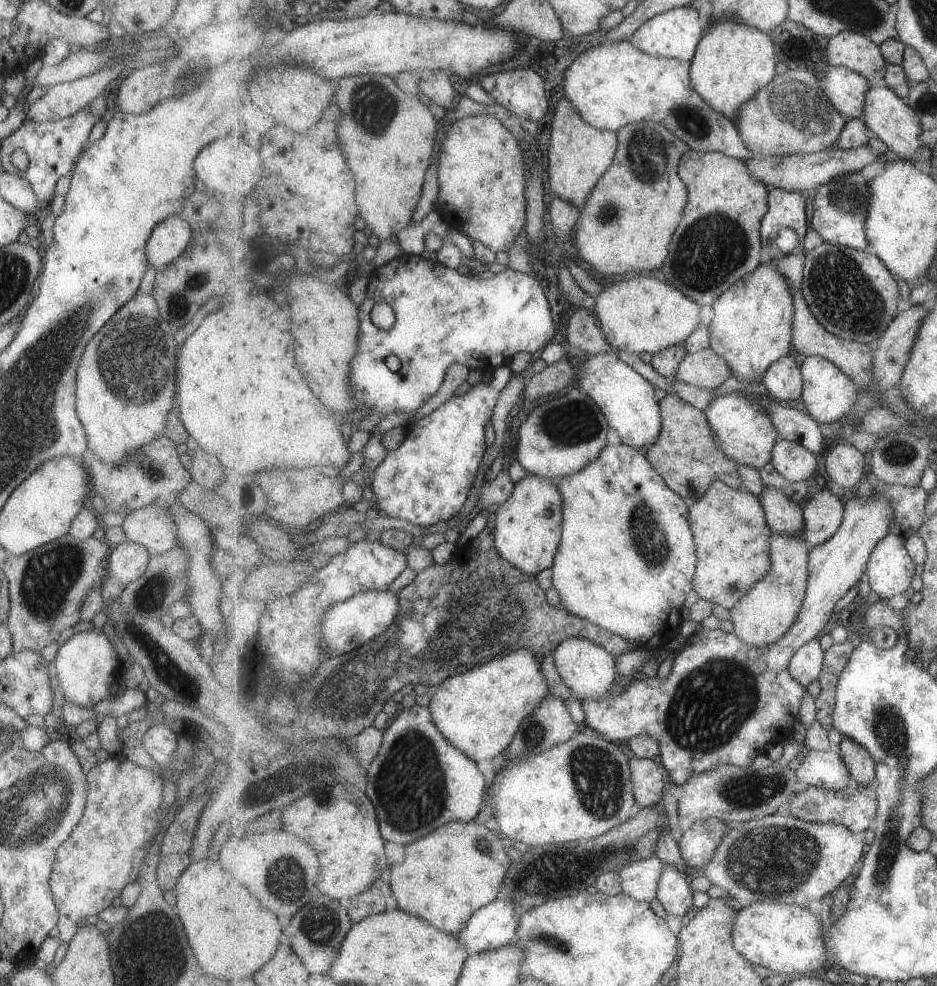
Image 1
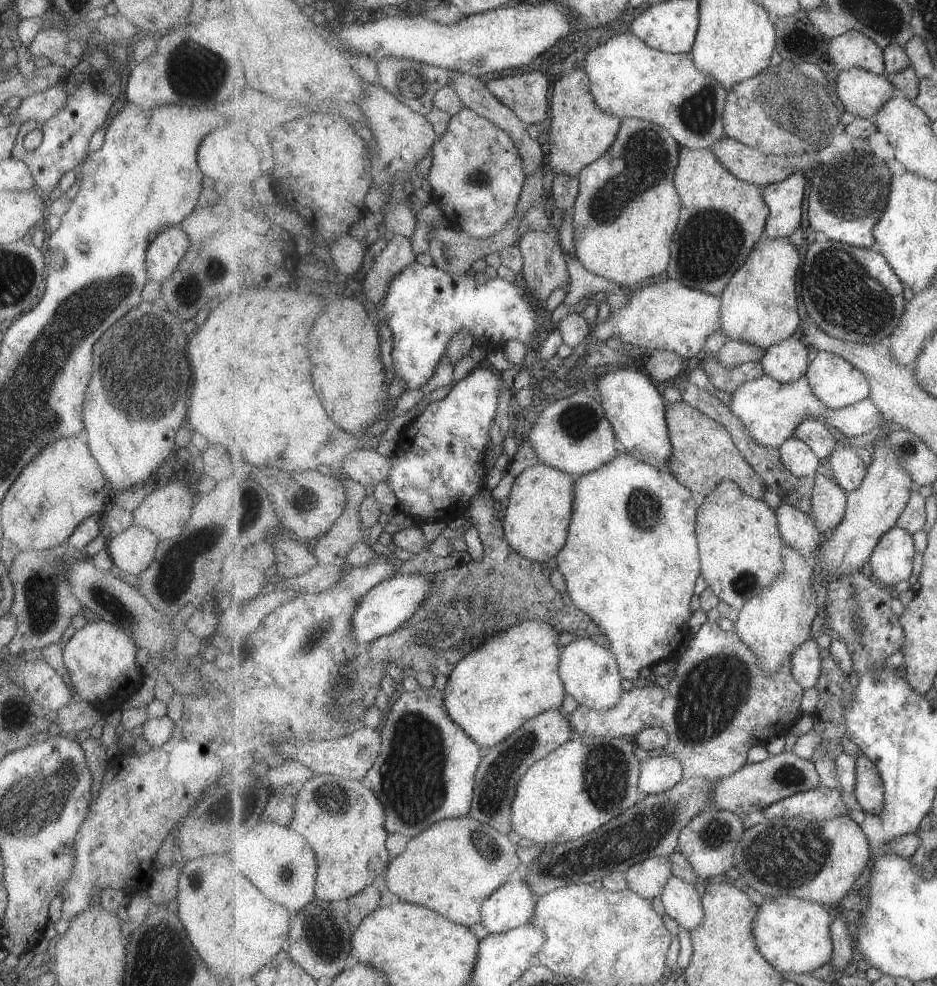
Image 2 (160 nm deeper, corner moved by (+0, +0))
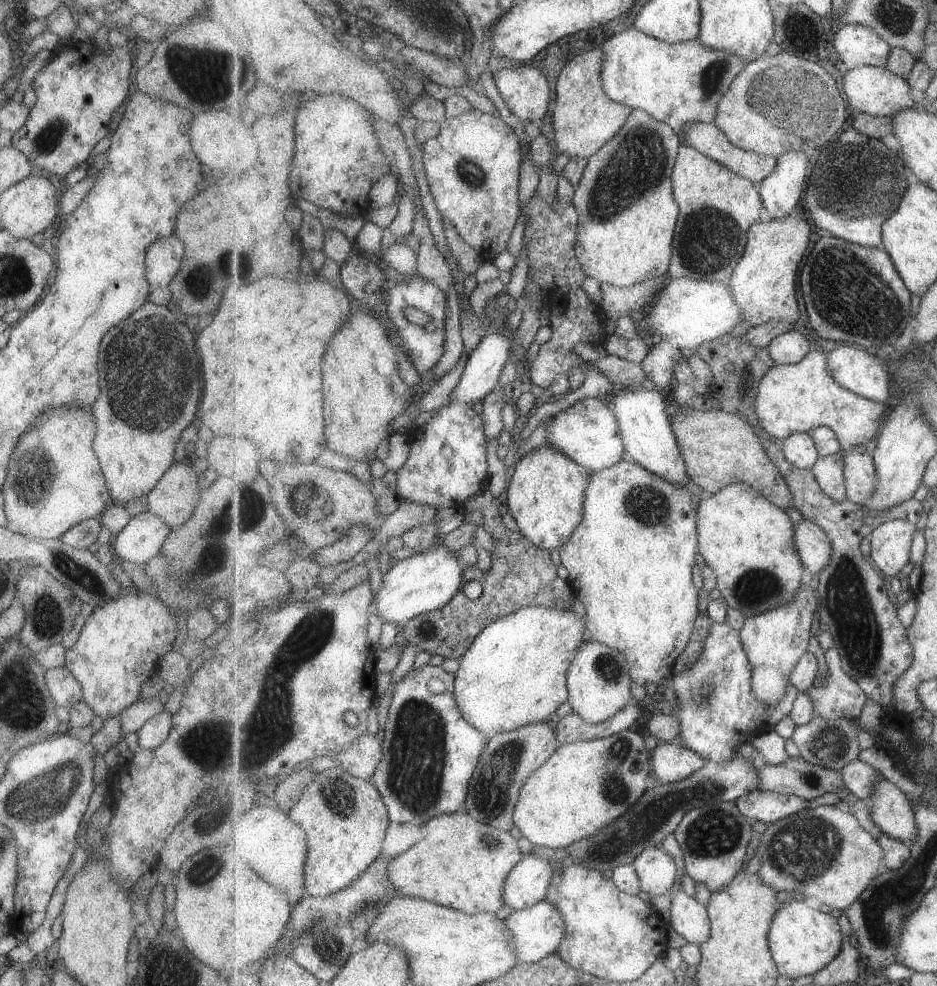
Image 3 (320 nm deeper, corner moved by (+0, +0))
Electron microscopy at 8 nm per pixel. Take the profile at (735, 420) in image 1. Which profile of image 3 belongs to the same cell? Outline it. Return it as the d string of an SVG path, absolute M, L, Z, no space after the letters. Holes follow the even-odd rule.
M812 350L802 361L775 365L759 385L755 403L760 426L773 438L790 437L798 432L811 432L819 427L832 428L848 453L863 449L873 436L878 436L887 407L839 384L828 367L829 352Z

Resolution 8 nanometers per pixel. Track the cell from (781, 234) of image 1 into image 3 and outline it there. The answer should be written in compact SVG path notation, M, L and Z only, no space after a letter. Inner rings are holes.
M804 150L787 151L787 154L783 154L777 160L773 172L770 172L770 175L759 184L764 208L766 208L770 219L783 218L795 212L797 200L803 196L803 186L805 186L807 168L809 168L809 159L807 160L805 157Z

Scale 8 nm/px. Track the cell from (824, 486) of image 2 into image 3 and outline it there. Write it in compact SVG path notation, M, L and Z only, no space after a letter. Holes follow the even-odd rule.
M845 451L826 457L820 456L812 468L820 487L833 500L839 502L848 498L845 474L846 456Z

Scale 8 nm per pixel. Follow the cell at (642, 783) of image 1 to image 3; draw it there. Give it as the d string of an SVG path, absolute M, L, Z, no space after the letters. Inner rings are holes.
M658 744L653 750L653 757L655 758L653 781L656 784L686 780L707 763L705 758L695 754L695 750L677 744Z

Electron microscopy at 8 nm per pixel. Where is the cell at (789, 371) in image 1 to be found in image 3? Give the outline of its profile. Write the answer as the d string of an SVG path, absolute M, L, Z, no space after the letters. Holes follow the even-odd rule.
M801 327L780 334L769 346L771 356L777 365L798 363L810 353L810 334L804 334Z

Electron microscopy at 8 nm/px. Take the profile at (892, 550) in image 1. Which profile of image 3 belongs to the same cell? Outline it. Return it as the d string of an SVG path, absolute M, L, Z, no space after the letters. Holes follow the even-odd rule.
M905 519L894 521L884 520L875 530L871 537L871 557L876 568L887 576L896 576L902 572L904 566L909 563L909 554L911 554L911 544L913 544L913 532L918 526Z

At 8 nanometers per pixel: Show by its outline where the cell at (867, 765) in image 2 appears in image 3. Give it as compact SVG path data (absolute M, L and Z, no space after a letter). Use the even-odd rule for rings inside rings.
M880 773L877 776L875 794L871 794L871 818L882 833L912 844L919 834L915 811L909 798Z

